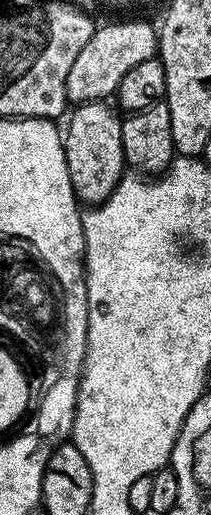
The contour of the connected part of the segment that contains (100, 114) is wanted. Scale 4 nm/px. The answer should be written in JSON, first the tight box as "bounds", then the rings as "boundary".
{"bounds":[62,101,127,207],"boundary":[[[89,101],[76,106],[62,138],[72,189],[78,200],[89,207],[100,205],[110,197],[127,167],[123,155],[122,118],[108,105],[105,101]]]}

